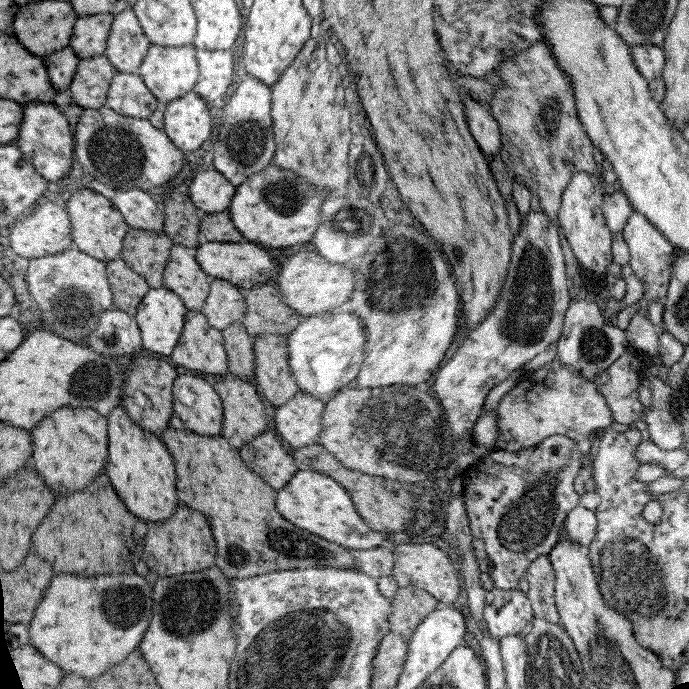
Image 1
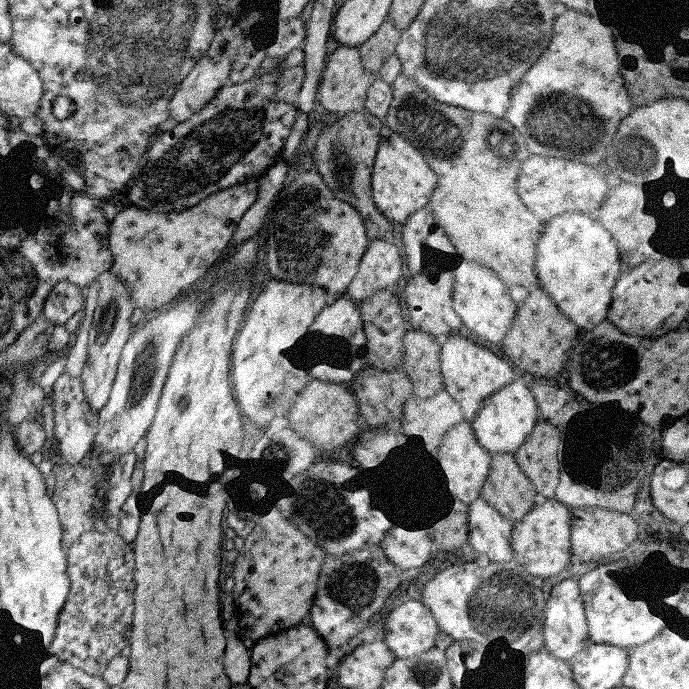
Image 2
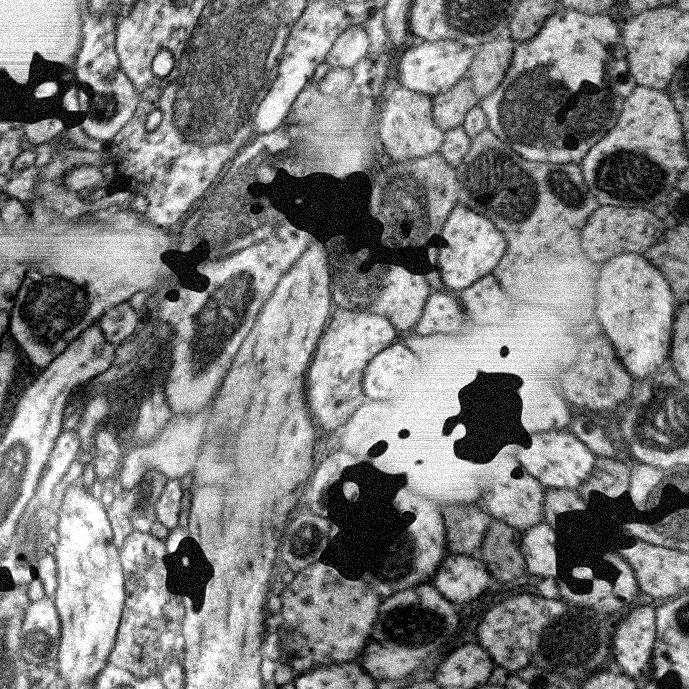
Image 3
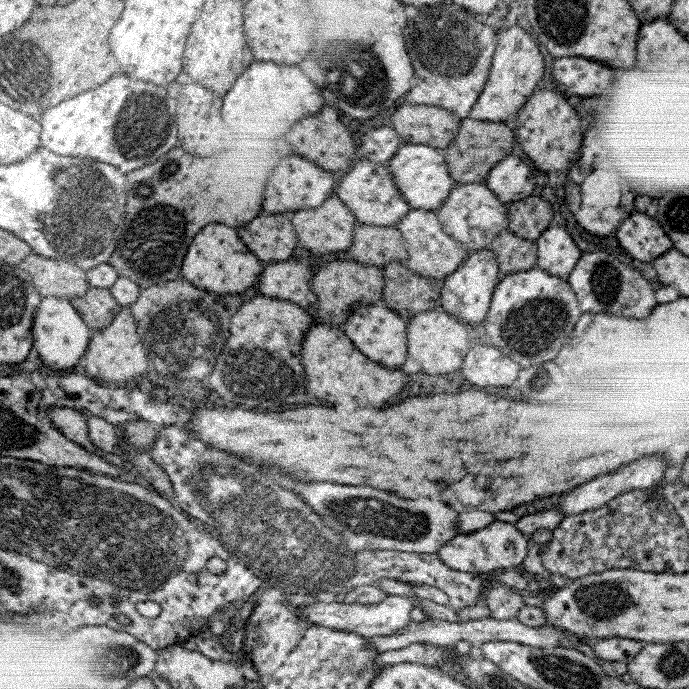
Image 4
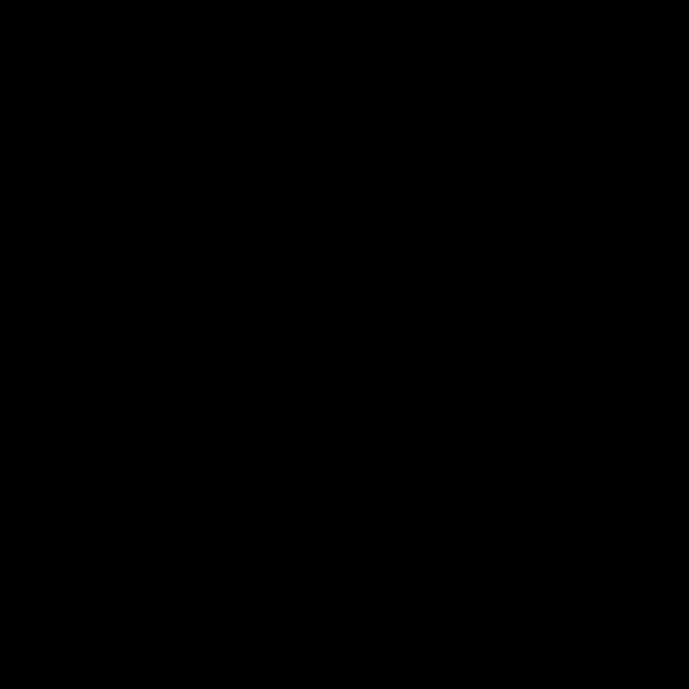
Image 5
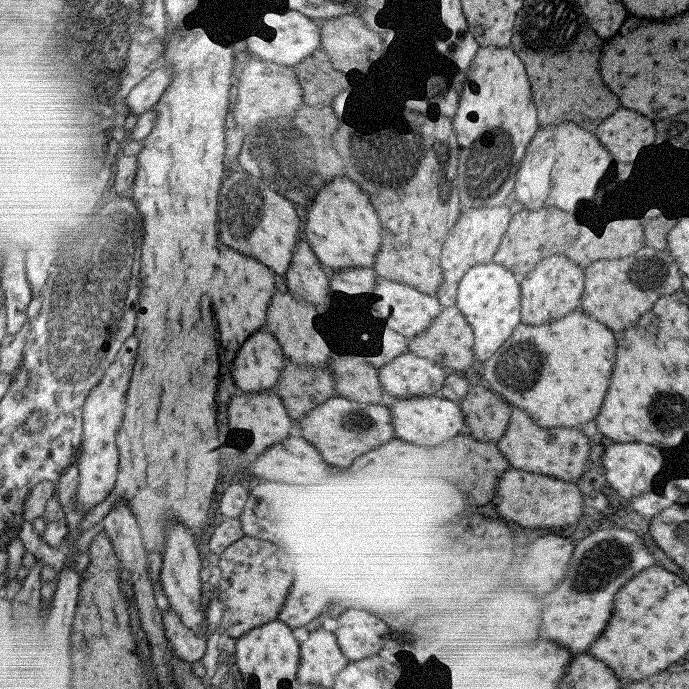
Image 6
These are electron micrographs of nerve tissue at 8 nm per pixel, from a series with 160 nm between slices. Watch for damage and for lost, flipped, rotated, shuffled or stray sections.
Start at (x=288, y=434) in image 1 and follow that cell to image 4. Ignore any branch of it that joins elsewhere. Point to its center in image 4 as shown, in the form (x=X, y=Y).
(x=290, y=280)

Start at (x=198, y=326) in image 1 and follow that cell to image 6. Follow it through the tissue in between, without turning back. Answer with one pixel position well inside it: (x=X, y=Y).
(x=410, y=376)

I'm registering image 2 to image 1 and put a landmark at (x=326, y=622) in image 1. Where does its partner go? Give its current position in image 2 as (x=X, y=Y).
(x=454, y=52)

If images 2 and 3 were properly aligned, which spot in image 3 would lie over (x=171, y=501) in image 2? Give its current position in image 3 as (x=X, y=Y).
(x=226, y=522)

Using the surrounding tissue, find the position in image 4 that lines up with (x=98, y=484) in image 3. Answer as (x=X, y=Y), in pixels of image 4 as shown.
(x=511, y=602)

